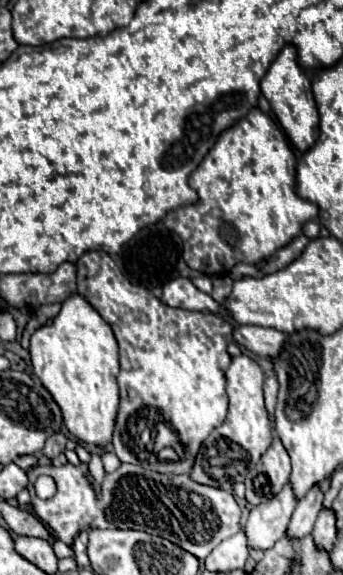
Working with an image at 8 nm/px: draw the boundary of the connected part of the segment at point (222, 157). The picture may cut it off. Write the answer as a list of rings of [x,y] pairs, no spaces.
[[[252,107],[244,119],[222,131],[214,147],[188,177],[188,185],[198,193],[198,201],[170,211],[164,217],[164,225],[180,235],[184,261],[196,271],[224,275],[240,261],[258,263],[300,235],[304,221],[318,215],[314,203],[296,195],[294,179],[296,157],[286,135],[270,115]]]

